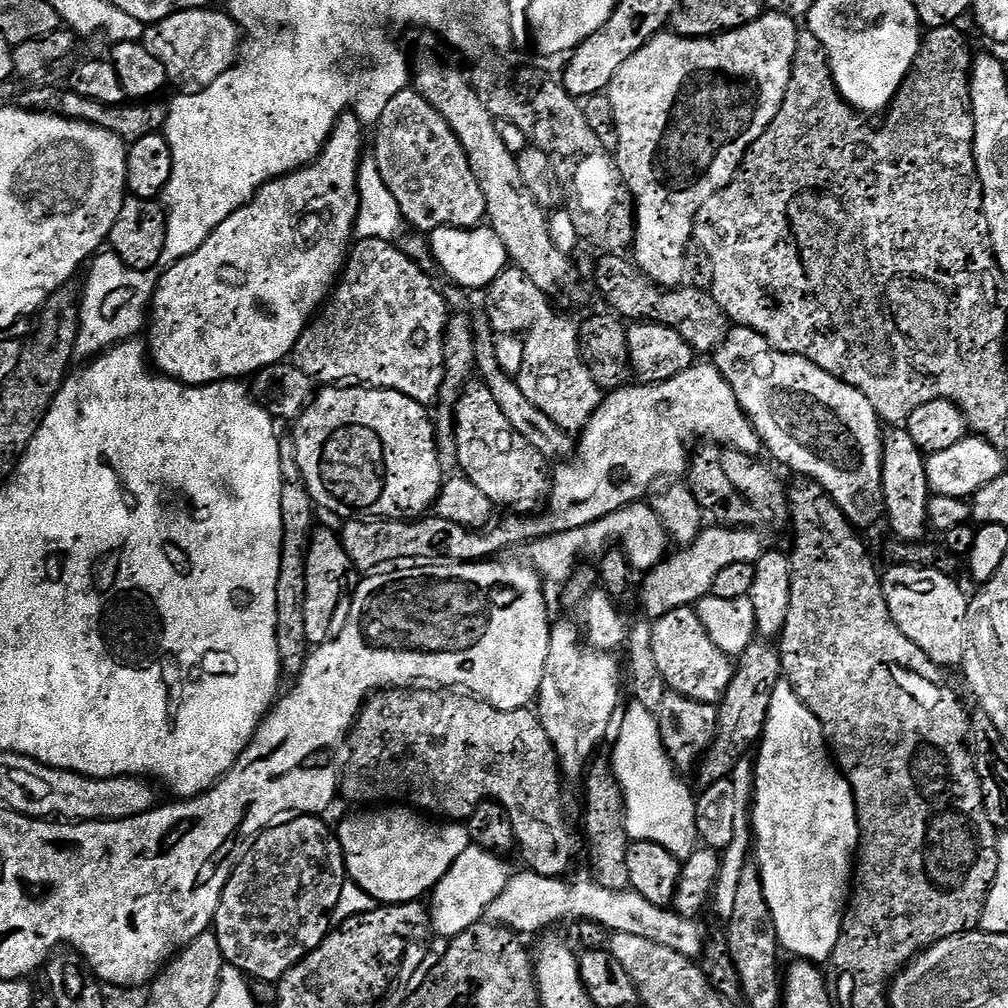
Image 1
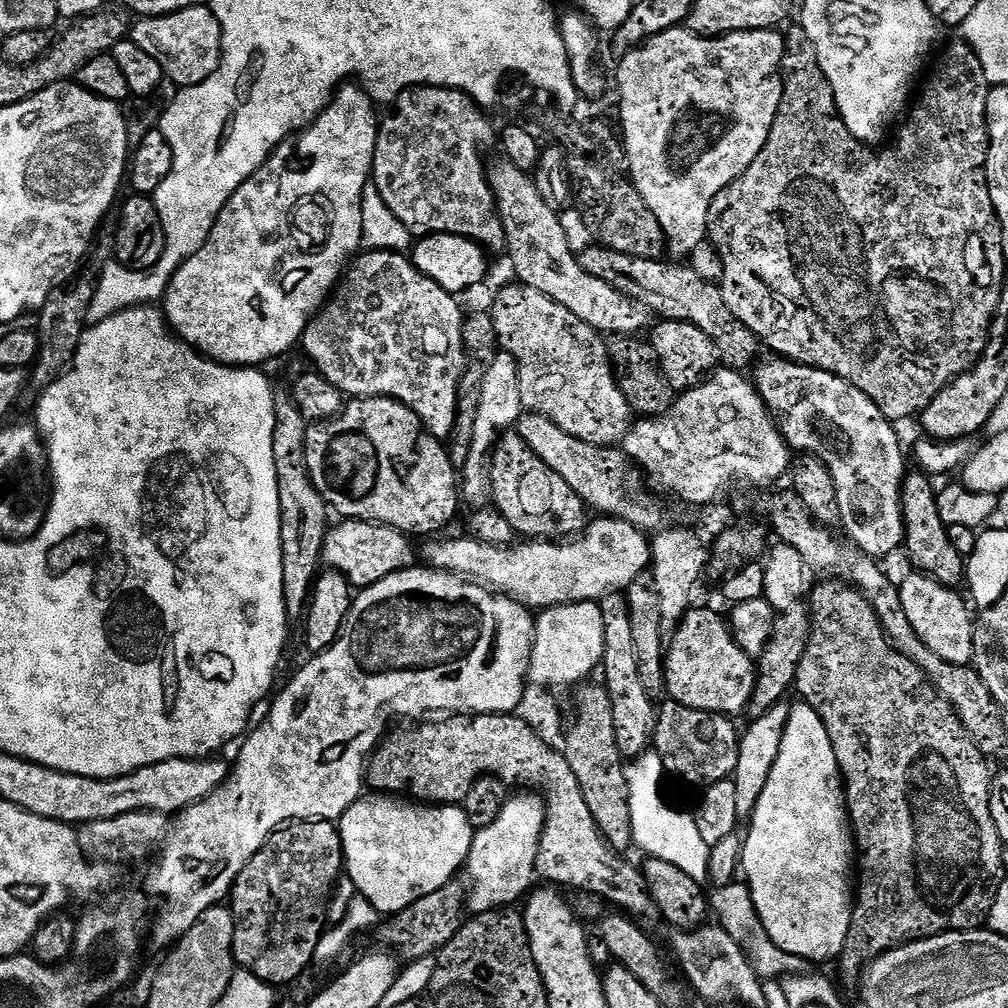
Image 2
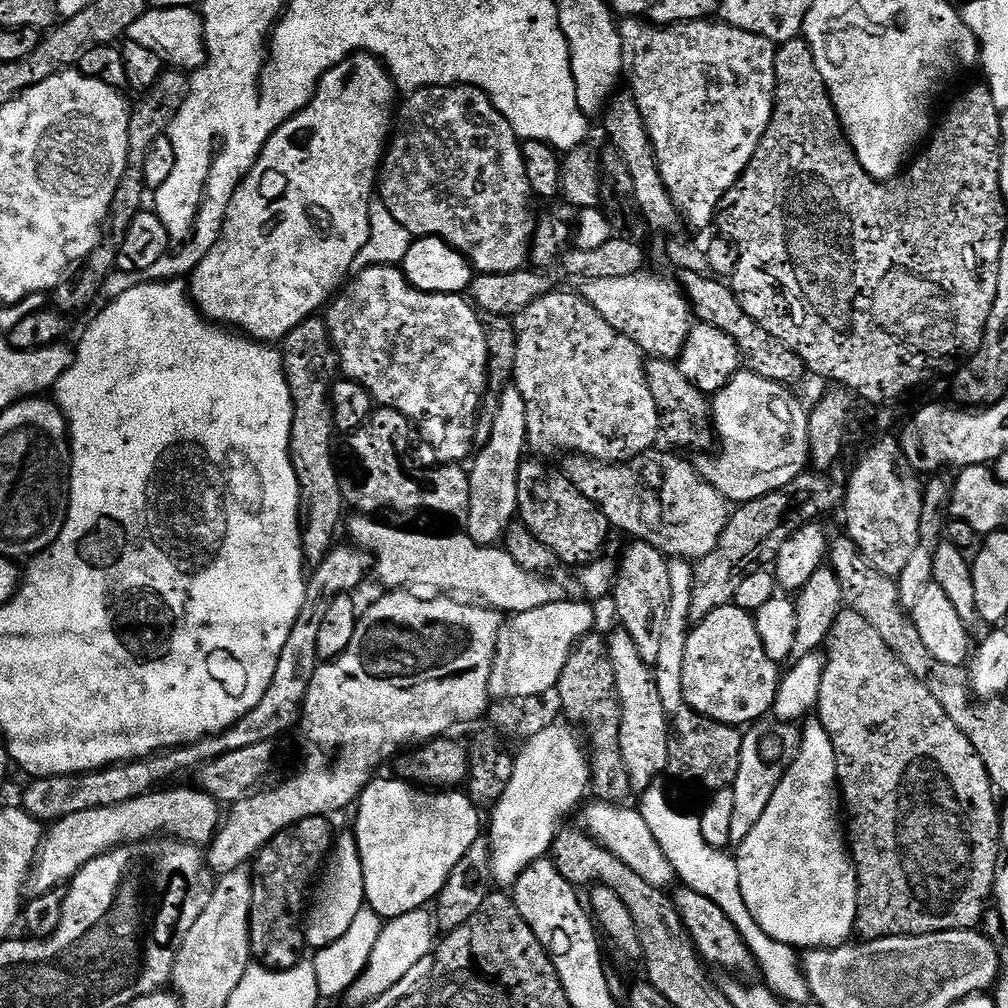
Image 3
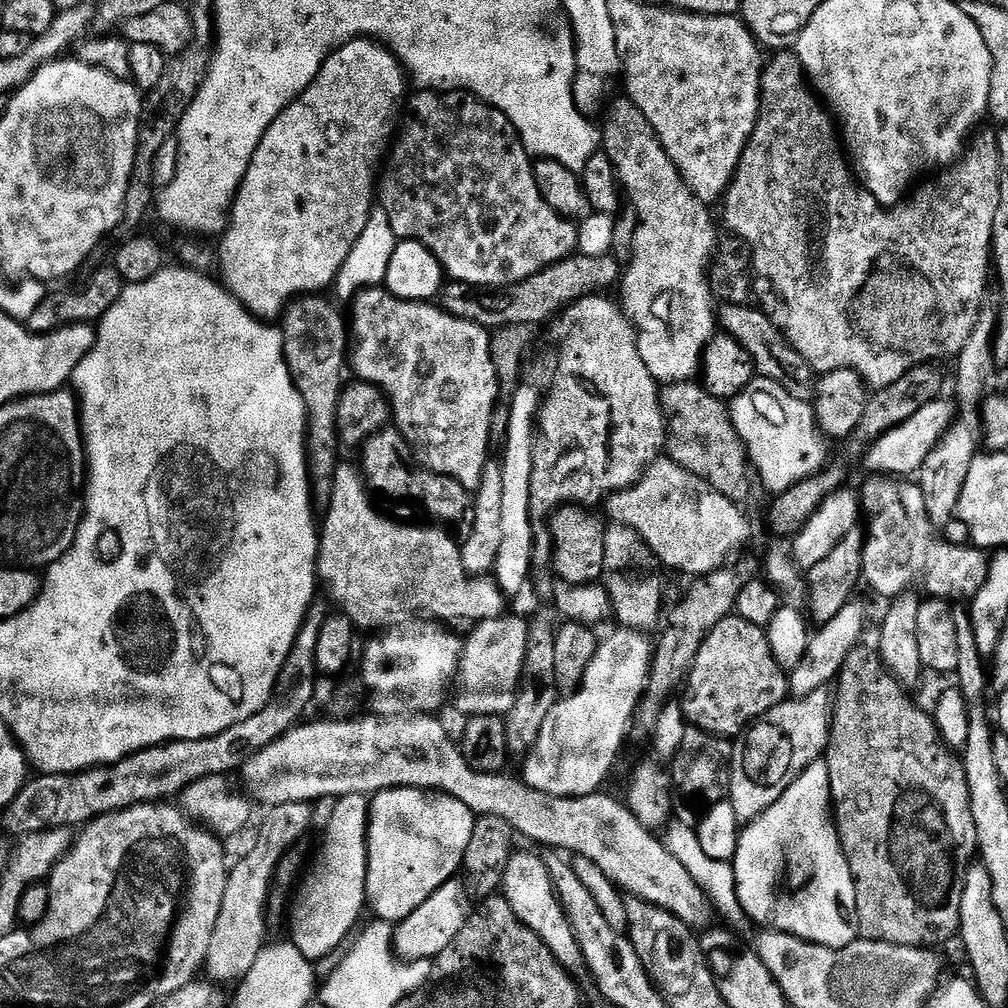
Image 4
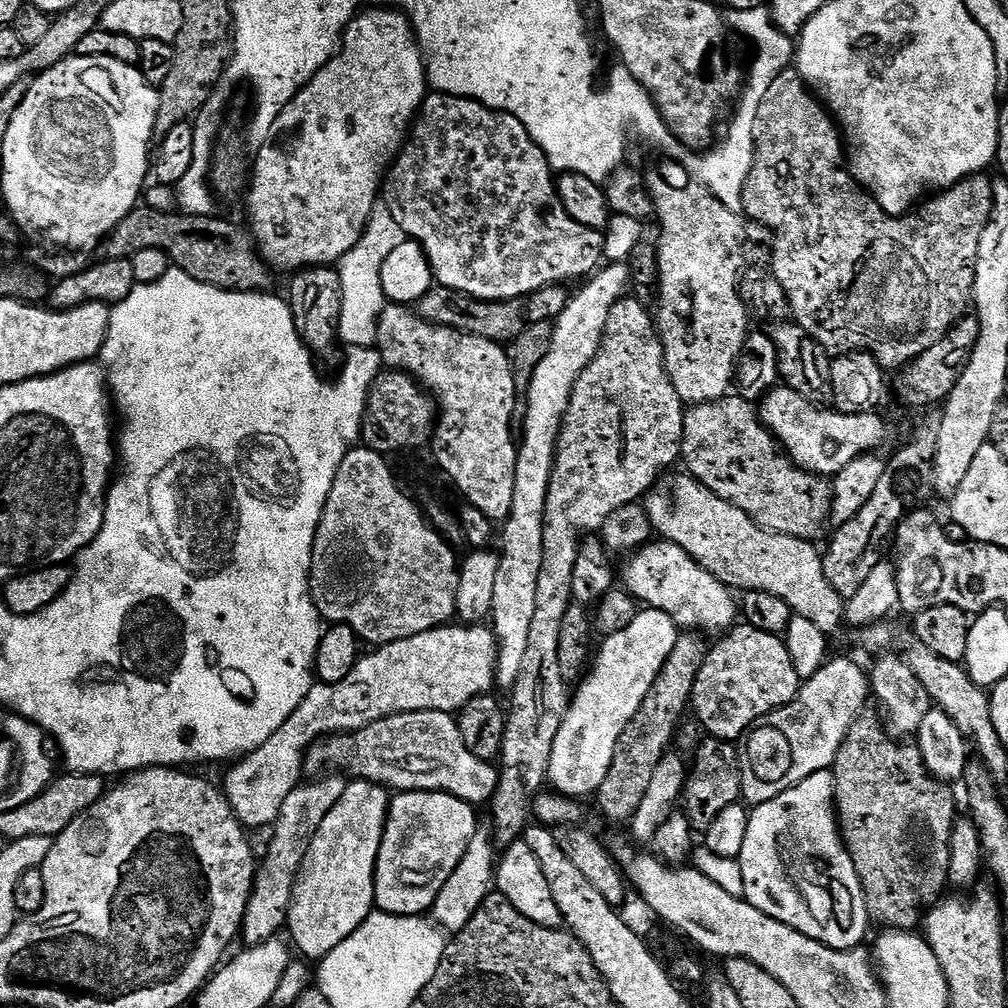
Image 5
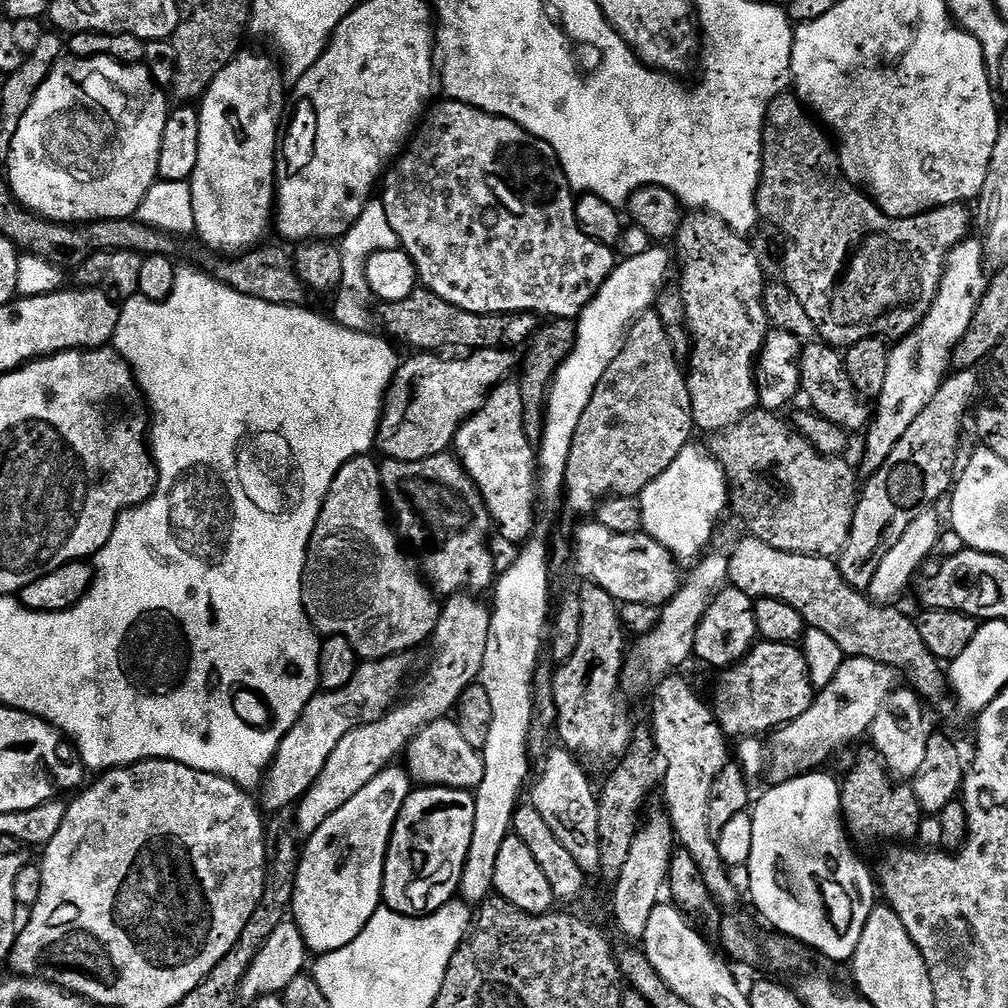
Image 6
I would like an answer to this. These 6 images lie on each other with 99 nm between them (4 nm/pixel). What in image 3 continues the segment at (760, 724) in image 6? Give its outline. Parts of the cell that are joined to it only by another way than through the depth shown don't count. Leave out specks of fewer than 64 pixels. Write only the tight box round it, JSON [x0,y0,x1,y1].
[682,603,781,726]

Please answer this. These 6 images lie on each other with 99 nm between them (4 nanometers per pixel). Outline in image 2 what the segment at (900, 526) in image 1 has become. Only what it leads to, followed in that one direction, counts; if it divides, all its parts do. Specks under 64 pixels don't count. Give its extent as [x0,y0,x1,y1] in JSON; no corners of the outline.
[900,471,966,590]

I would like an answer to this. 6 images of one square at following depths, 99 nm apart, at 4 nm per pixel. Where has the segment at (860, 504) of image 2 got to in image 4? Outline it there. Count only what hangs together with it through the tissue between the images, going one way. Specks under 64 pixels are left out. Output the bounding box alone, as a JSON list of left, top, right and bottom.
[858,474,989,602]

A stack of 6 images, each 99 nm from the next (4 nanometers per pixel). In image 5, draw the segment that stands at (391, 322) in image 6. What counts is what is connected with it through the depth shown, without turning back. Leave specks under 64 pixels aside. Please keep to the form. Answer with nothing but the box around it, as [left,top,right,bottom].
[418,286,569,345]

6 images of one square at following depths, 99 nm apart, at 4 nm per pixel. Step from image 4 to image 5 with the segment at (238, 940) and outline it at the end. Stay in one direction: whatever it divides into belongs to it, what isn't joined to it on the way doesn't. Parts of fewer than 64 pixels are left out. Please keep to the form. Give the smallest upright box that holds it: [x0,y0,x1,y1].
[242,774,349,945]

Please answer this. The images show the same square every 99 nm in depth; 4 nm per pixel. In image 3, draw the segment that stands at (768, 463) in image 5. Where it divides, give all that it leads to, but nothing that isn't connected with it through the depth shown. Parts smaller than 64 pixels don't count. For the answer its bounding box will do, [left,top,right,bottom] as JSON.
[644,359,714,452]

